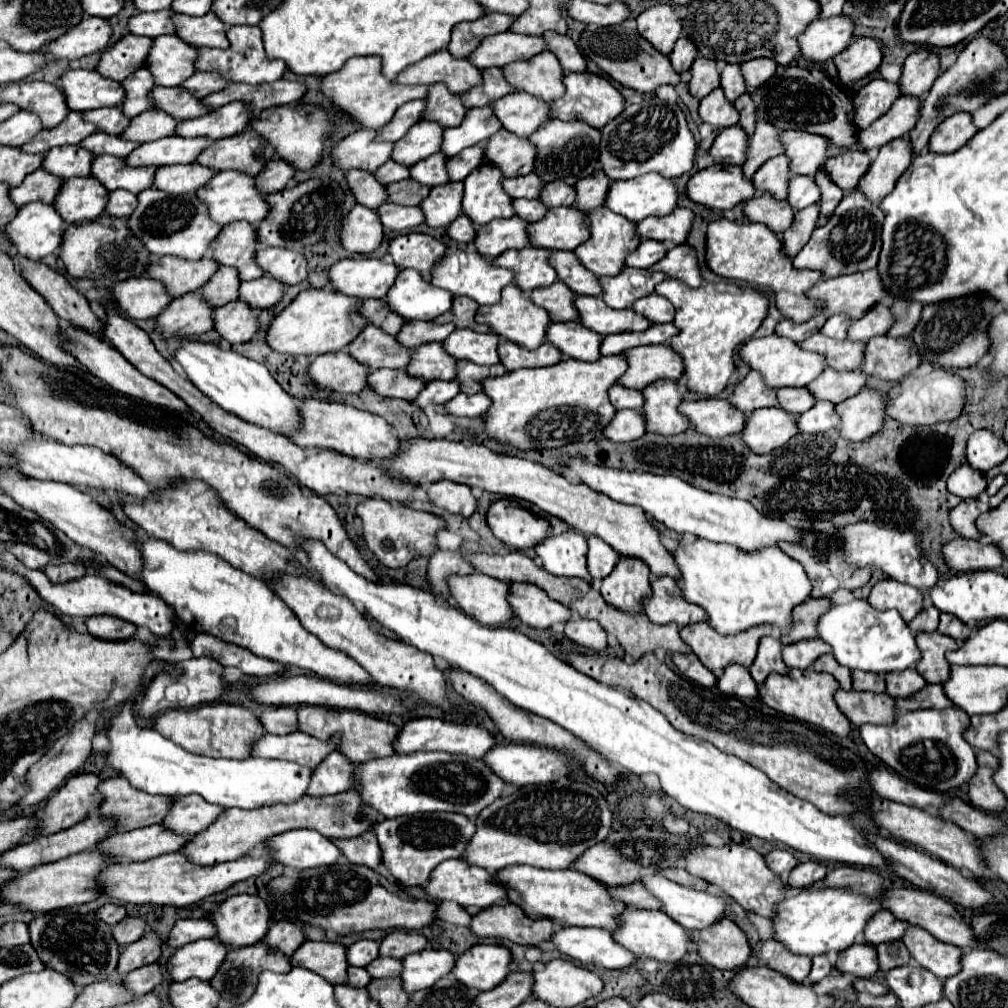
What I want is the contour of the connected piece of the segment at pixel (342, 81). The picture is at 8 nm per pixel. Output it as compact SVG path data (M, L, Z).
M352 57L338 73L330 73L322 79L322 91L340 109L350 113L362 127L380 129L396 113L396 109L412 99L426 99L428 85L400 85L382 75L382 59L372 57Z

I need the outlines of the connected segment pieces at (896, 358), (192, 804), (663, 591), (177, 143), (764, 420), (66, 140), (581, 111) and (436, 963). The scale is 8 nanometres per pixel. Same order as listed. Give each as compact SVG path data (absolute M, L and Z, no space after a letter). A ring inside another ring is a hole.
M880 335L868 341L862 371L884 381L902 381L904 375L920 365L920 361L914 341Z
M174 797L172 807L164 819L164 825L174 833L198 835L206 831L206 827L210 827L222 813L224 809L220 805L210 805L204 797Z
M656 577L652 579L650 585L652 585L652 595L642 601L642 609L652 623L664 625L676 621L682 627L682 625L706 621L706 611L678 597L678 587L674 587L672 577Z
M180 135L174 137L162 137L150 143L140 145L126 157L126 163L132 167L142 167L142 165L174 165L174 163L194 163L198 155L210 147L208 137L194 137L186 139Z
M770 407L752 411L746 429L742 431L742 437L746 439L746 445L750 445L754 453L762 455L786 445L788 439L796 437L798 433L800 433L798 417L786 413L780 407Z
M72 111L62 125L54 129L46 129L40 133L38 139L22 145L26 153L48 153L48 149L58 147L58 145L78 145L82 143L88 135L98 131L98 127L82 117L82 113Z
M566 73L566 95L558 101L552 101L552 117L562 121L572 119L586 119L596 129L602 129L606 123L616 119L624 111L624 97L622 93L604 77L594 73Z
M424 949L420 953L412 953L410 957L402 959L404 971L402 971L402 983L408 993L420 991L420 989L430 989L452 973L456 965L456 955L450 953L448 949Z

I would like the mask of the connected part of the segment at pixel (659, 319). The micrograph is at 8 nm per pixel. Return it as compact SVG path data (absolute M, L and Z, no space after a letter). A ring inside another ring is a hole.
M658 293L642 297L632 307L634 307L634 311L638 311L646 319L650 319L652 323L670 323L670 321L674 321L674 315L676 315L674 305Z

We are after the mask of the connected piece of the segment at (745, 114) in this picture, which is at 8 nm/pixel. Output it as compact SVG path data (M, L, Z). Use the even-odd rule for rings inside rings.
M748 89L744 95L740 95L734 103L740 111L740 125L746 129L746 133L754 133L756 129L756 105L752 101L752 89Z

